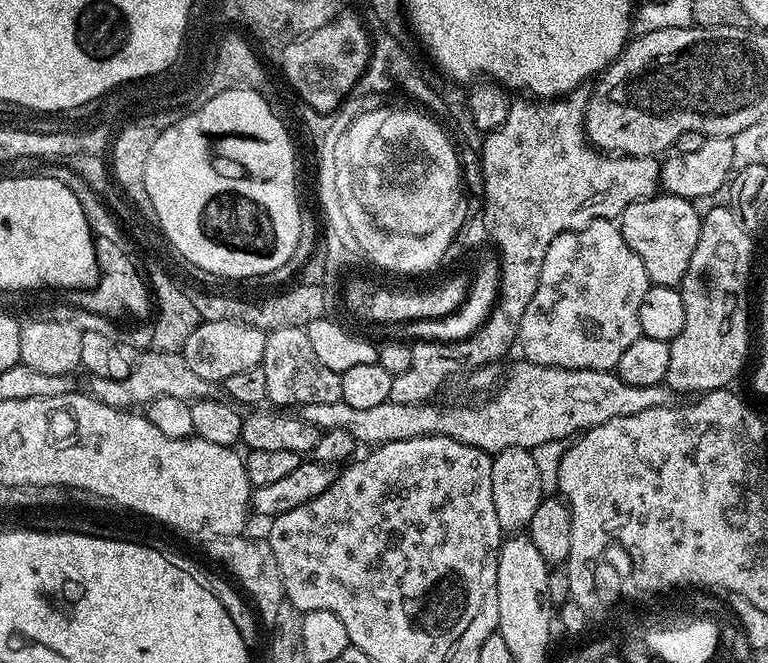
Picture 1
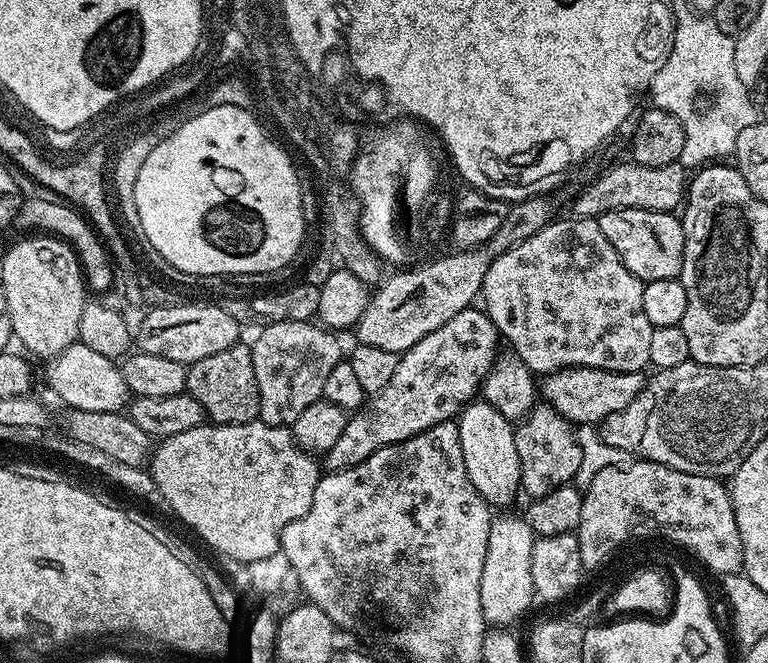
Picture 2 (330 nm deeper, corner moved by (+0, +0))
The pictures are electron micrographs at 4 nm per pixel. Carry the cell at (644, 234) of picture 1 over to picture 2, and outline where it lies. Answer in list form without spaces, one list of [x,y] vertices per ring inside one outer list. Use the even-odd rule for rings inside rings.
[[[610,210],[598,217],[606,242],[618,250],[622,266],[645,282],[658,278],[677,279],[684,261],[684,226],[679,215],[654,210]]]

